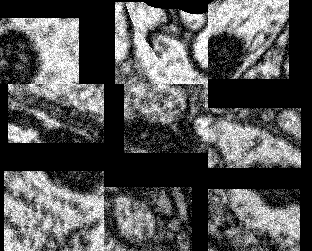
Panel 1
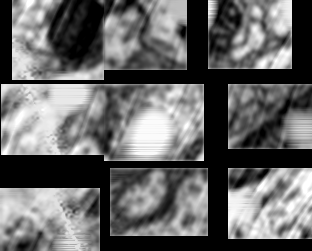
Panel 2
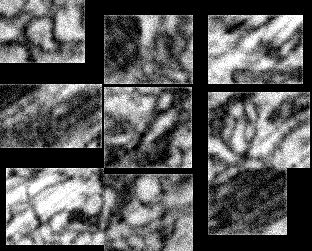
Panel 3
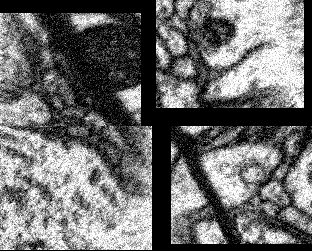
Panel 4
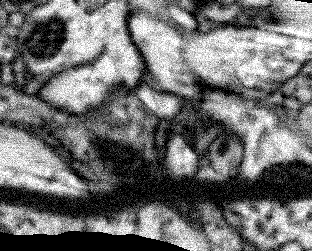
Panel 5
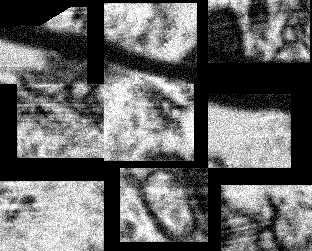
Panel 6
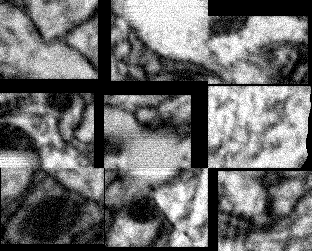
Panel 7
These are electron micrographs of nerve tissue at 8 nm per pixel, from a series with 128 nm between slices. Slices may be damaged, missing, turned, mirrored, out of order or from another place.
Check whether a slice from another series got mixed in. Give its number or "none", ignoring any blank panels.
3

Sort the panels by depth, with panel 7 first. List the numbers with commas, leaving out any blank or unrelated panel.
7, 4, 5, 1, 2, 6

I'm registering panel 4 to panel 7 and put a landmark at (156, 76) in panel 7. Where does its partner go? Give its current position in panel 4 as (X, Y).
(237, 223)

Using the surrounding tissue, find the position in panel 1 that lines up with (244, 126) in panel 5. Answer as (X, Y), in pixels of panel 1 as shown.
(218, 131)

